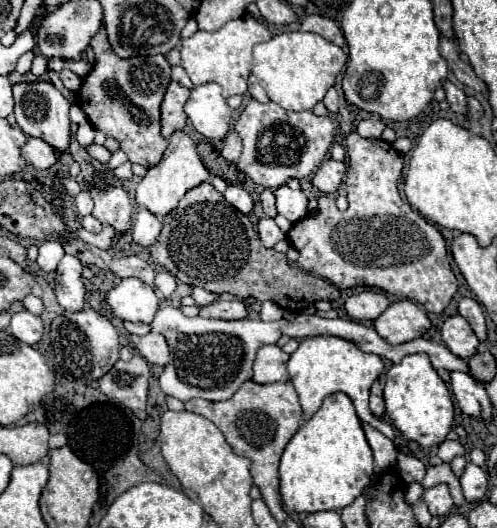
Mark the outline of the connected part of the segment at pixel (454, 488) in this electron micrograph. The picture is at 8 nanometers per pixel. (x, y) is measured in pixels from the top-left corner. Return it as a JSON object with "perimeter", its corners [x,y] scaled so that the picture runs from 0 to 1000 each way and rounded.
{"perimeter":[[[883,879],[883,883],[863,883],[859,886],[859,898],[851,905],[851,924],[867,924],[871,920],[871,909],[879,909],[879,917],[899,917],[903,920],[903,932],[915,947],[915,958],[924,958],[936,943],[932,943],[932,932],[928,932],[928,917],[920,909],[920,902],[911,898],[907,883],[903,879]]]}

